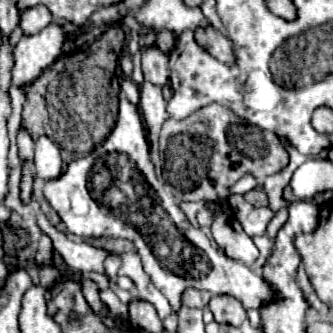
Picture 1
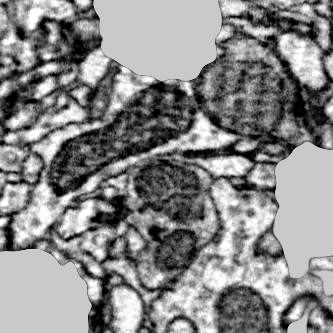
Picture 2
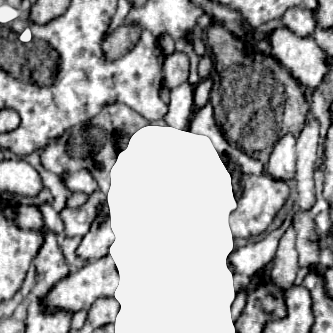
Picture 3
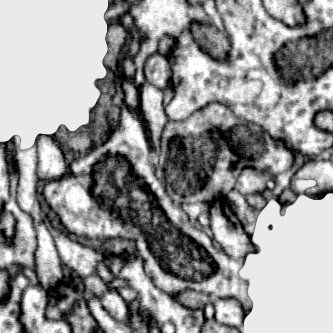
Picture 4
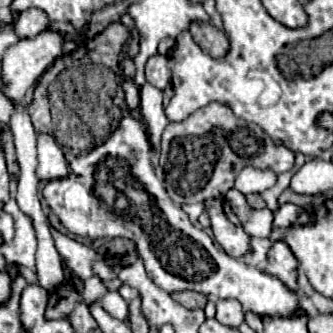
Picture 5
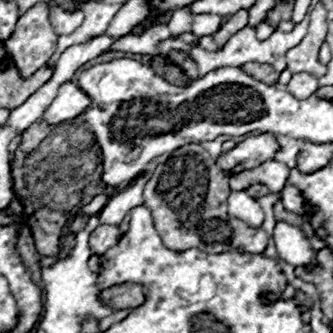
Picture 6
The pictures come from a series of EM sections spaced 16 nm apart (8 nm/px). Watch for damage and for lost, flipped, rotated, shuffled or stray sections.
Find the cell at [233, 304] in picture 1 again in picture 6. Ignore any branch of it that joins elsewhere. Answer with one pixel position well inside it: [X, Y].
[302, 85]

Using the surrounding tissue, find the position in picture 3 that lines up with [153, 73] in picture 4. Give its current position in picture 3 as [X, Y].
[179, 73]

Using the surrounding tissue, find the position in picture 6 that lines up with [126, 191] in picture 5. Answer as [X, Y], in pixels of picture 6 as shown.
[147, 123]

